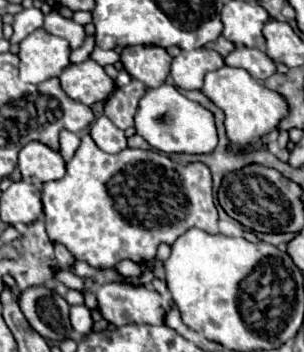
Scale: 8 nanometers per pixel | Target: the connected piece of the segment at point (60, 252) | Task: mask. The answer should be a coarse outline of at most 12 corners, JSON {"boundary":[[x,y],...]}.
{"boundary":[[53,244],[55,258],[61,266],[73,262],[73,254],[61,244]]}

